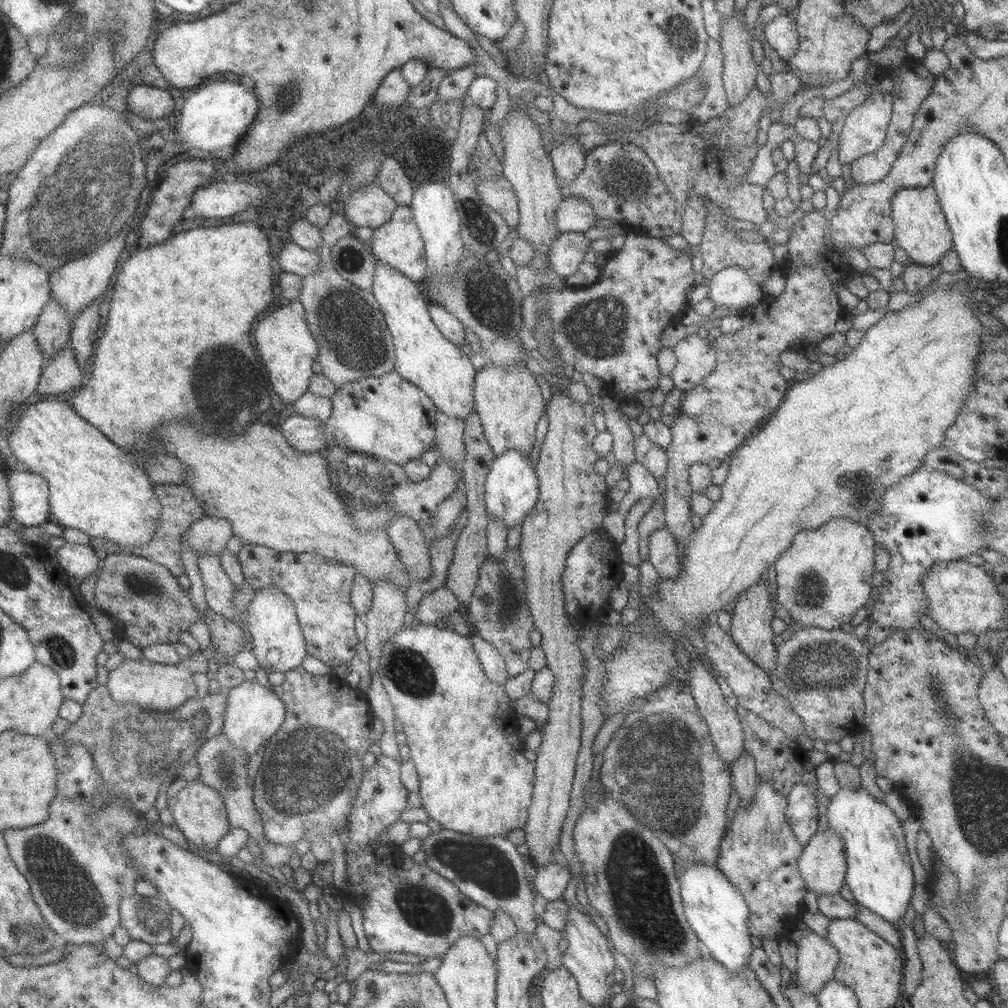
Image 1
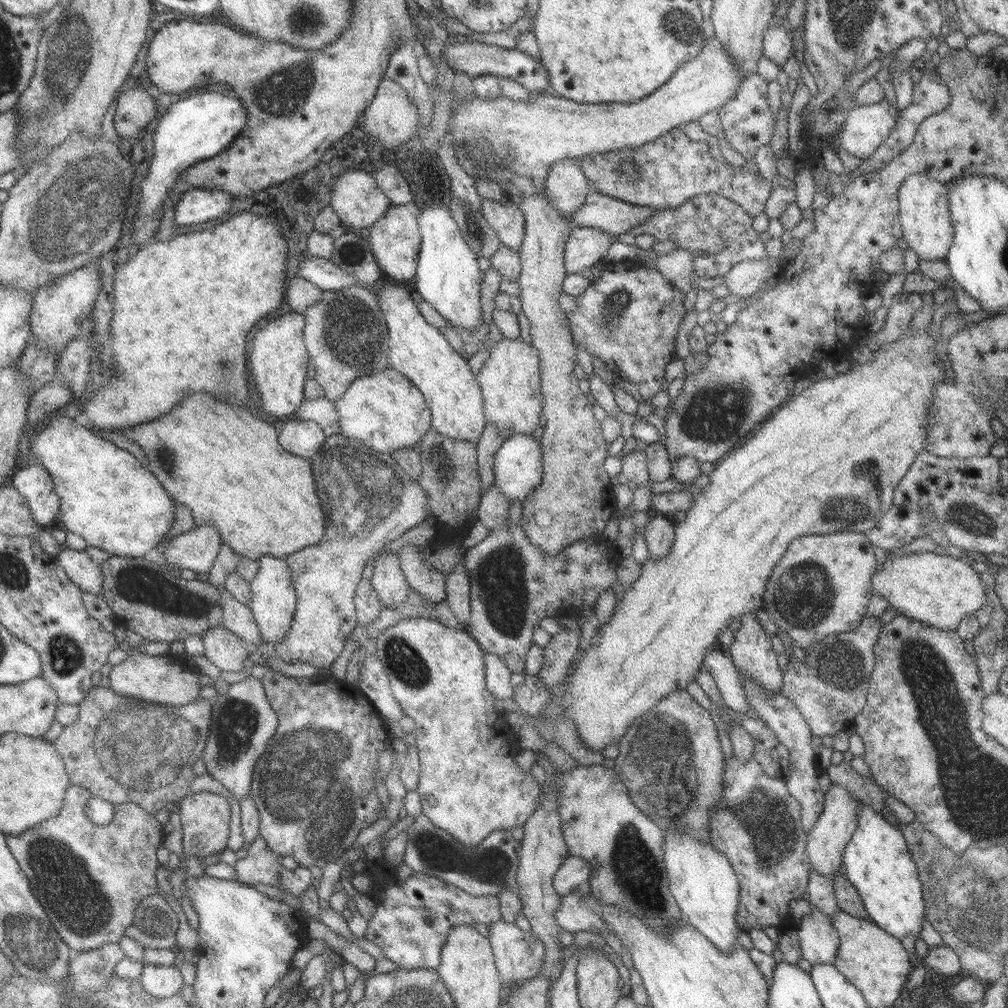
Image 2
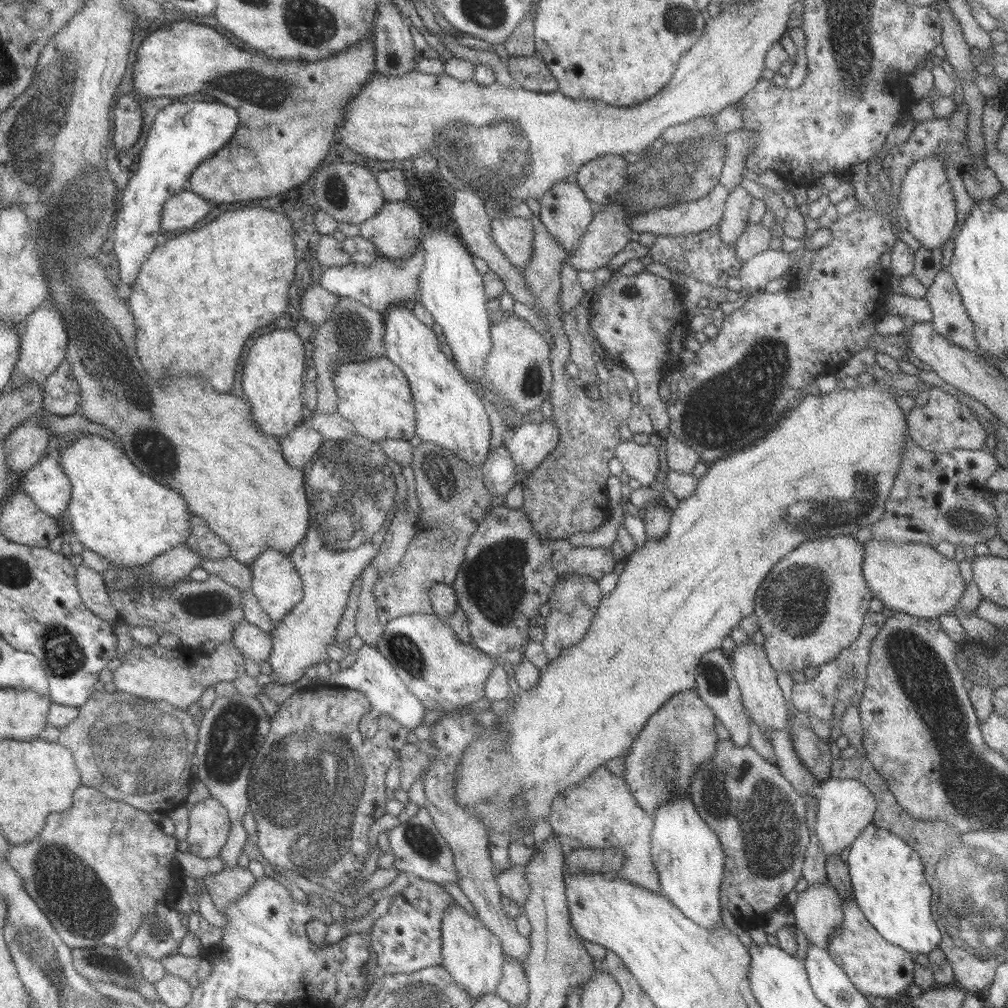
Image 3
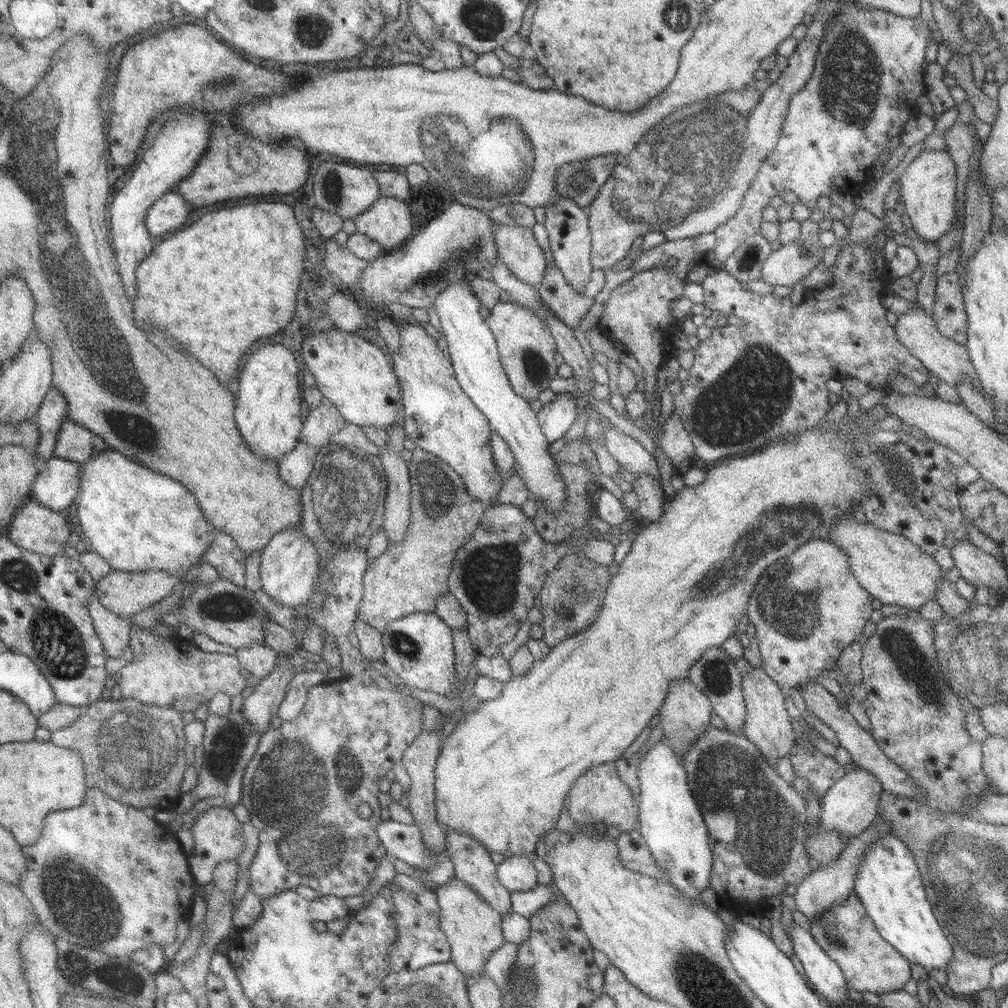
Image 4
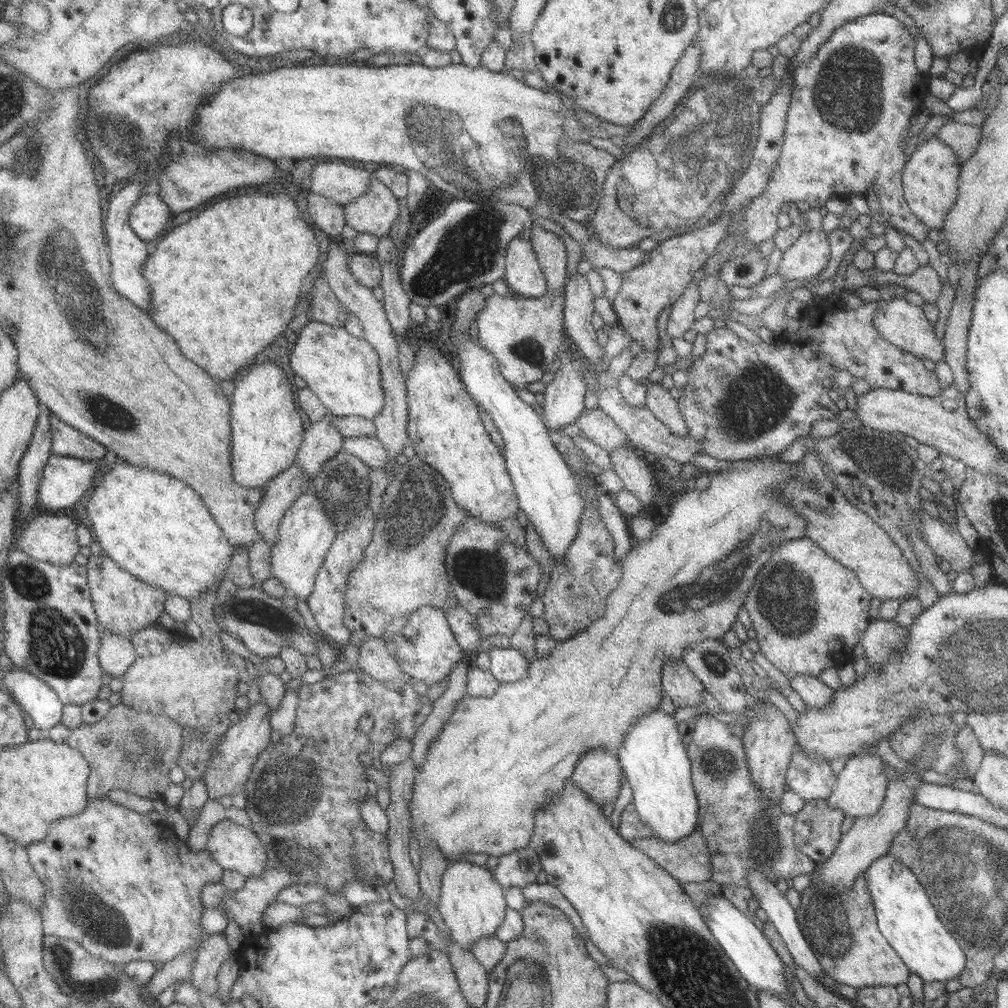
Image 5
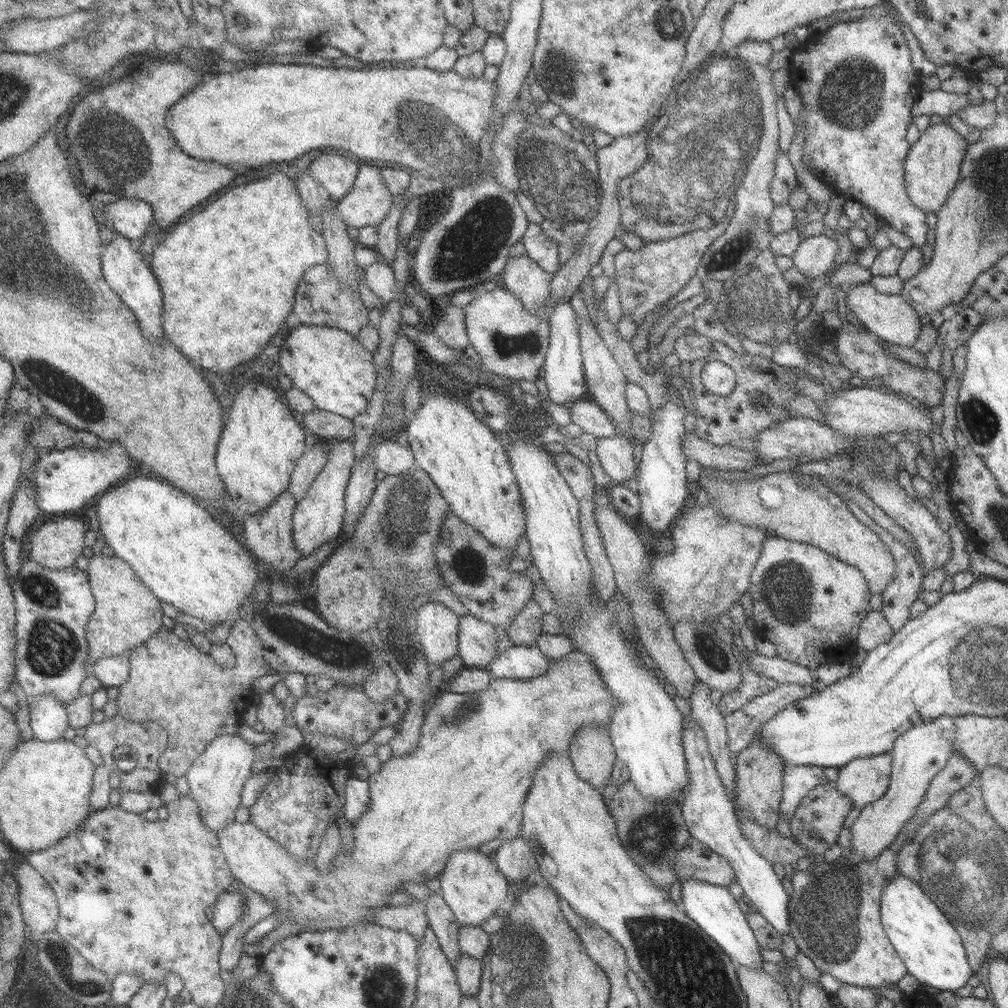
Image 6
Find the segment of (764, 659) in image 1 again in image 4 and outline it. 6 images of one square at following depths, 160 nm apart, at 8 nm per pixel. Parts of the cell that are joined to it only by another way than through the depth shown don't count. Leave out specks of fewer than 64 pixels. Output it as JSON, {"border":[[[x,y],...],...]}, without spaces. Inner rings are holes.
{"border":[[[751,666],[751,671],[743,676],[743,691],[747,708],[744,737],[756,745],[768,763],[776,767],[778,761],[788,756],[796,743],[795,730],[792,726],[793,718],[784,705],[782,689],[763,671],[762,667]]]}

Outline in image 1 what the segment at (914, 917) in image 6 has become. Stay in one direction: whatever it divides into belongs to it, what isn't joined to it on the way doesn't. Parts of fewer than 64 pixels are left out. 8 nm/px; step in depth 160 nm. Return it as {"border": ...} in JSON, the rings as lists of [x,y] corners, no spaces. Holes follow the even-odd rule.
{"border":[[[862,787],[838,791],[827,806],[827,814],[829,828],[845,840],[848,868],[845,882],[856,902],[898,926],[911,906],[915,886],[902,822],[884,802],[878,802]]]}

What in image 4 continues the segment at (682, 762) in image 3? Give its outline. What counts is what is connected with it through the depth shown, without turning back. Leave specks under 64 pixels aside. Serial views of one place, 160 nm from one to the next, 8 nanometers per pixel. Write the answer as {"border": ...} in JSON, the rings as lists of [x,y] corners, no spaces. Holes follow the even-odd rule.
{"border":[[[689,678],[670,681],[668,694],[658,714],[662,717],[658,727],[662,728],[664,732],[660,740],[664,740],[672,750],[676,751],[676,756],[683,760],[684,756],[688,754],[688,750],[692,748],[692,744],[700,736],[704,736],[706,728],[711,724],[710,715],[712,713],[713,706],[710,699]]]}

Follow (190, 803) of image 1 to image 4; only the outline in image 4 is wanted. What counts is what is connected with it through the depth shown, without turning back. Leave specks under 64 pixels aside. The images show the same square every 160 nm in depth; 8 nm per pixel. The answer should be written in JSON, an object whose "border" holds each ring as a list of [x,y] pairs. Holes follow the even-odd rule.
{"border":[[[210,807],[207,812],[201,813],[200,819],[195,823],[194,838],[196,849],[192,853],[192,872],[196,874],[196,881],[200,886],[215,882],[215,870],[222,863],[229,860],[238,860],[246,850],[246,832],[244,822],[236,816],[232,808]]]}

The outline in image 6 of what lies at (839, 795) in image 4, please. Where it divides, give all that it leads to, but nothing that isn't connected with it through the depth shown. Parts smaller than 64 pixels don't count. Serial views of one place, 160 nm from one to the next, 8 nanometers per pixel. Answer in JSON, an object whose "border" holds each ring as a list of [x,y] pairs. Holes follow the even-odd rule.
{"border":[[[884,753],[856,758],[839,769],[836,784],[842,796],[852,800],[853,808],[864,808],[885,796],[892,771],[892,756]]]}

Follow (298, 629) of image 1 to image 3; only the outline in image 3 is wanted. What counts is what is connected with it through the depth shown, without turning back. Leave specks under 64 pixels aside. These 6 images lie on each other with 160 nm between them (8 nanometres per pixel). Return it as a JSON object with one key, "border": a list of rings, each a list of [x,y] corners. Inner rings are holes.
{"border":[[[269,548],[252,566],[254,573],[254,591],[260,597],[261,603],[268,614],[280,624],[290,615],[307,595],[303,574],[299,571],[292,554],[282,552],[277,548]]]}

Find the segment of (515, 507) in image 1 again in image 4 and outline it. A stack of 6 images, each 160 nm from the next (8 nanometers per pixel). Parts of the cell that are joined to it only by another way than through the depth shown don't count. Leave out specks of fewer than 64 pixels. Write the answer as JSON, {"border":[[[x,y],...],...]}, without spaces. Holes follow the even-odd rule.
{"border":[[[569,393],[558,395],[537,412],[540,428],[550,442],[564,437],[578,416],[576,402]]]}

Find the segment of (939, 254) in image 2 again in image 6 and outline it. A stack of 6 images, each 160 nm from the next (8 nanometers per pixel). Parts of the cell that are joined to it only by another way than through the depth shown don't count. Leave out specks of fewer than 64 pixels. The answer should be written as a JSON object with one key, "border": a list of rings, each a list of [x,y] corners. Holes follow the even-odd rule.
{"border":[[[943,120],[937,123],[931,122],[924,132],[921,132],[919,140],[909,148],[905,160],[906,190],[918,208],[923,208],[925,213],[937,213],[940,210],[960,178],[961,164],[969,145],[962,135]]]}

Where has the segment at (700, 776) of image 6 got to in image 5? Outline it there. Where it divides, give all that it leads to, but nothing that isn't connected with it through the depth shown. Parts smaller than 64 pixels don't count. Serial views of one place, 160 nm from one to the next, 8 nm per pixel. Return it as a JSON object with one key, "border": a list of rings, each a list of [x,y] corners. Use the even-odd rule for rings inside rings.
{"border":[[[750,870],[750,872],[748,872],[748,879],[750,879],[748,884],[753,894],[752,898],[756,899],[759,902],[759,908],[762,908],[762,910],[766,912],[768,921],[773,922],[773,925],[784,939],[796,964],[804,968],[815,980],[822,975],[826,975],[819,963],[819,959],[816,958],[814,951],[809,946],[809,942],[805,939],[804,934],[802,934],[794,908],[790,905],[786,895],[783,895],[782,892],[776,888],[776,885],[770,882],[760,870]]]}

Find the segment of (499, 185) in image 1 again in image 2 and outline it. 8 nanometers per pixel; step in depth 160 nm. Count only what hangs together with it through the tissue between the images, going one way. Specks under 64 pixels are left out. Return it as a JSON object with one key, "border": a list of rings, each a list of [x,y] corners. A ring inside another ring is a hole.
{"border":[[[483,198],[483,217],[499,236],[504,247],[519,252],[525,235],[526,221],[523,210],[512,202],[502,204]]]}

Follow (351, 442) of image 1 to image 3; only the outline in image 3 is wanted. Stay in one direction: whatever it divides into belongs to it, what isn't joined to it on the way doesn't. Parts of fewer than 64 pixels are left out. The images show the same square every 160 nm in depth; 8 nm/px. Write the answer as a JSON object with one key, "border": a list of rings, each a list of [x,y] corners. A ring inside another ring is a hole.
{"border":[[[386,355],[338,363],[333,382],[339,394],[338,412],[364,439],[371,442],[385,438],[408,441],[415,436],[416,419],[410,384],[404,372]]]}

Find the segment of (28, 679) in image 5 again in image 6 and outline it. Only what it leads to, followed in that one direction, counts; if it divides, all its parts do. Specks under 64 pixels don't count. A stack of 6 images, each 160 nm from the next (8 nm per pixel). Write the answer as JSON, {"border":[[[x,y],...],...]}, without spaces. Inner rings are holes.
{"border":[[[54,693],[36,696],[31,714],[31,727],[37,740],[52,743],[64,739],[71,727],[69,707]]]}

